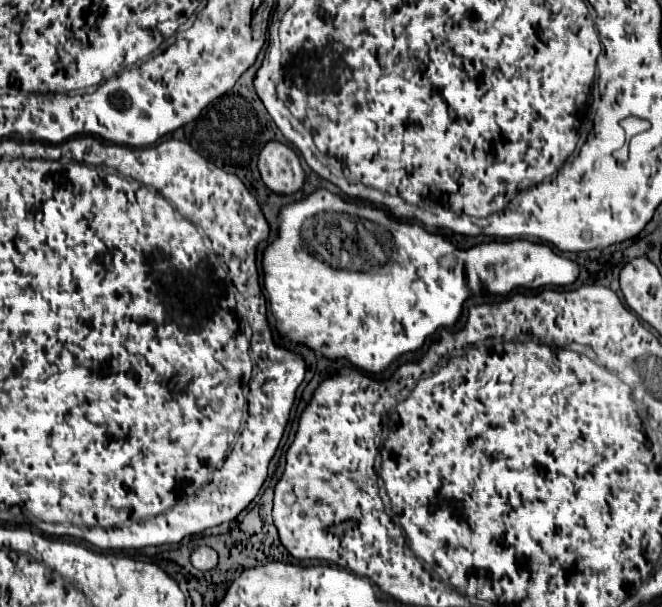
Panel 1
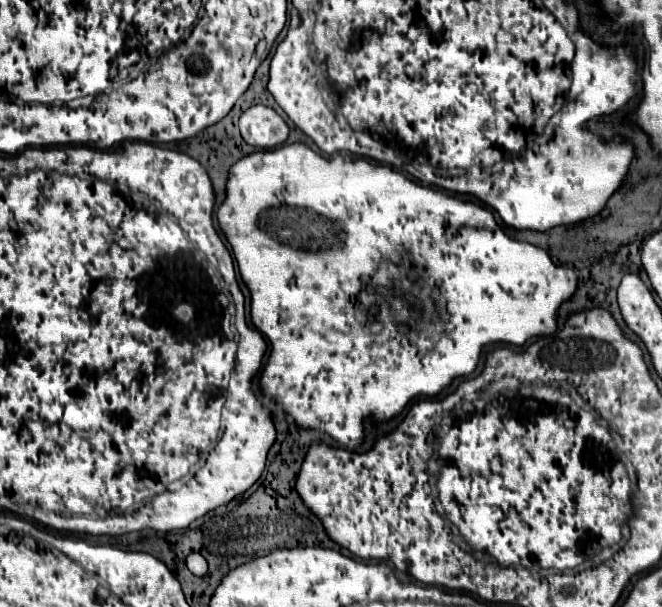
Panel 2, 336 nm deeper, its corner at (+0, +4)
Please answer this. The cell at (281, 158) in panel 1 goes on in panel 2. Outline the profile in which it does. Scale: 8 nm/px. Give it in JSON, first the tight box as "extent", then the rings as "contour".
{"extent":[240,105,290,151],"contour":[[[254,105],[240,115],[240,133],[248,145],[266,151],[284,145],[290,129],[274,109]]]}

